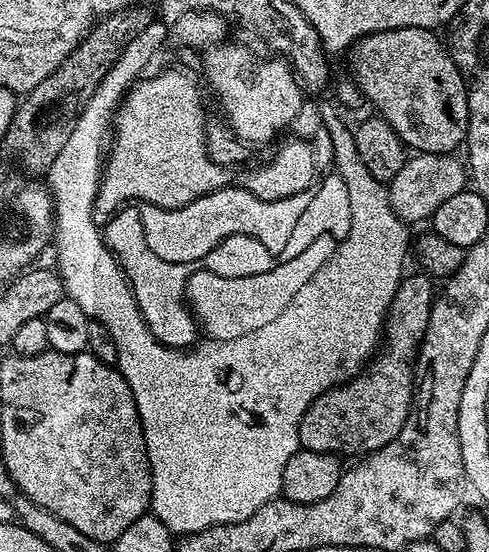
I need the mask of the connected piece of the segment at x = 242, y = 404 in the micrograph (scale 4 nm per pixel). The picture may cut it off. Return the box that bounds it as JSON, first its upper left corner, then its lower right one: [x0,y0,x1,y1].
[45,115,409,536]

